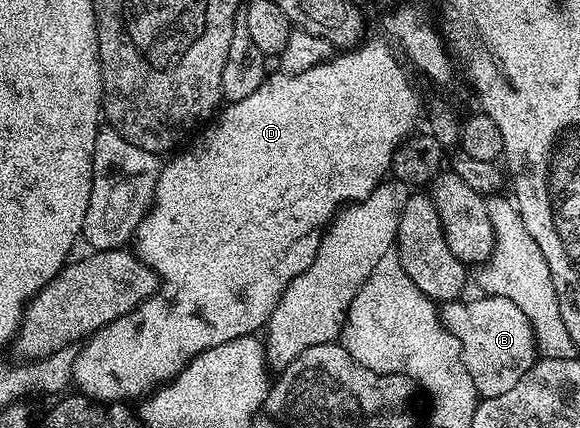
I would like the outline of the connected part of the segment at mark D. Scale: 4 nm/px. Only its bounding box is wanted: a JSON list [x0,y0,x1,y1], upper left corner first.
[71,39,419,403]

